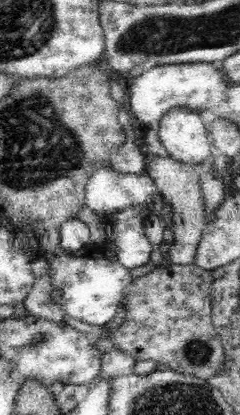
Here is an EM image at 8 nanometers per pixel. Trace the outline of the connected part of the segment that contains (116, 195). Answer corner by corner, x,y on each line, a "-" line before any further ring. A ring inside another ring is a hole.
98,168
86,182
85,186
85,206
94,210
98,216
105,218
111,215
115,210
126,208
128,205
139,204
145,206
150,213
160,216
164,208
164,197
154,184
152,177
148,175
145,169
140,174
122,174
112,168

